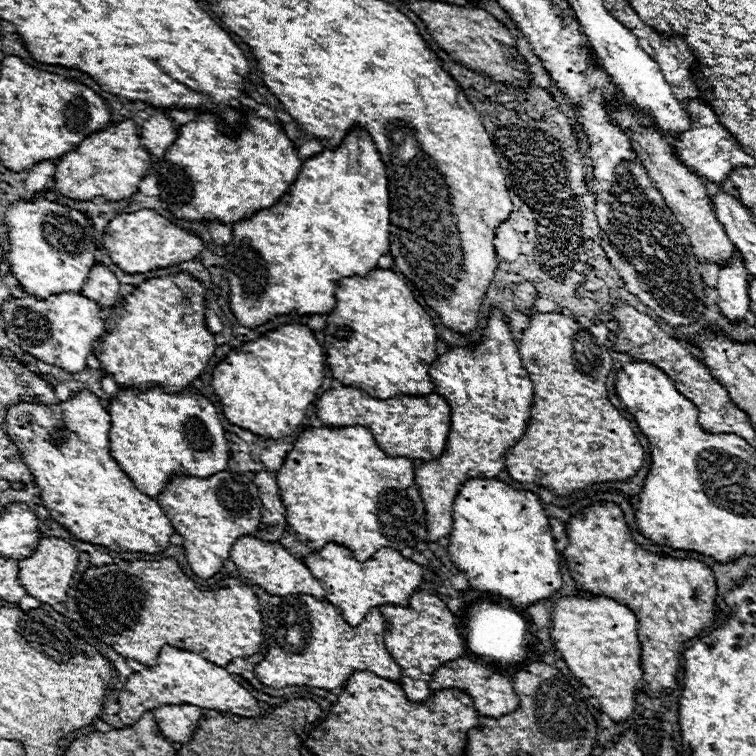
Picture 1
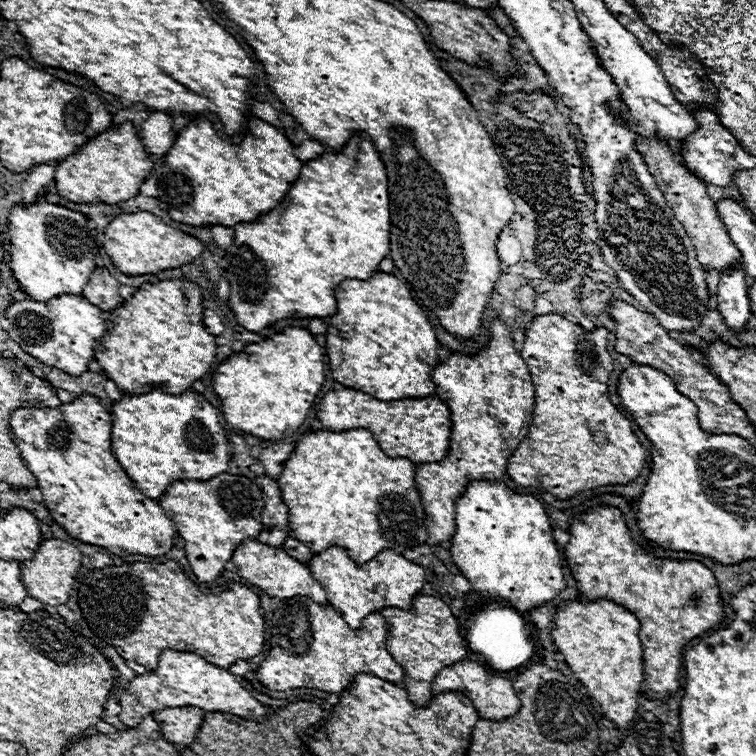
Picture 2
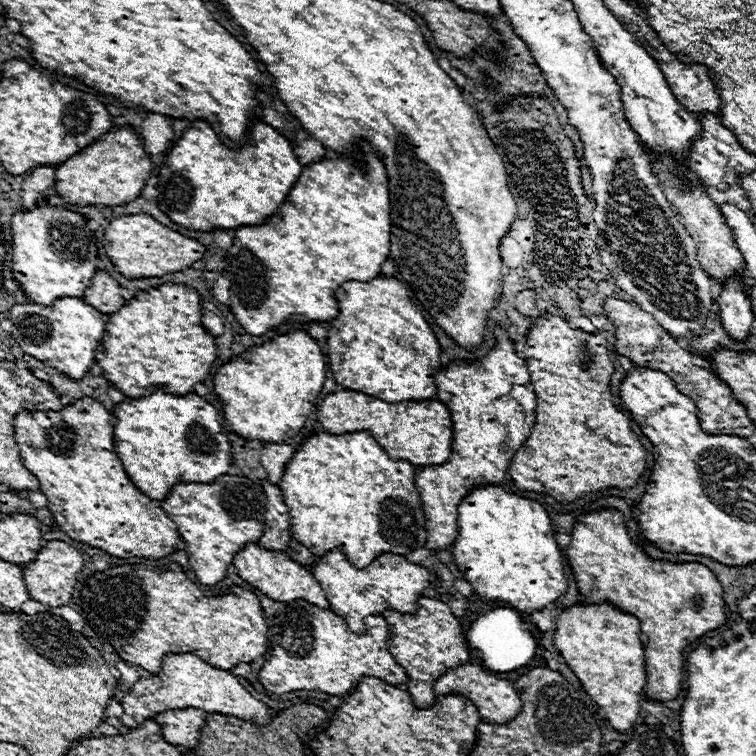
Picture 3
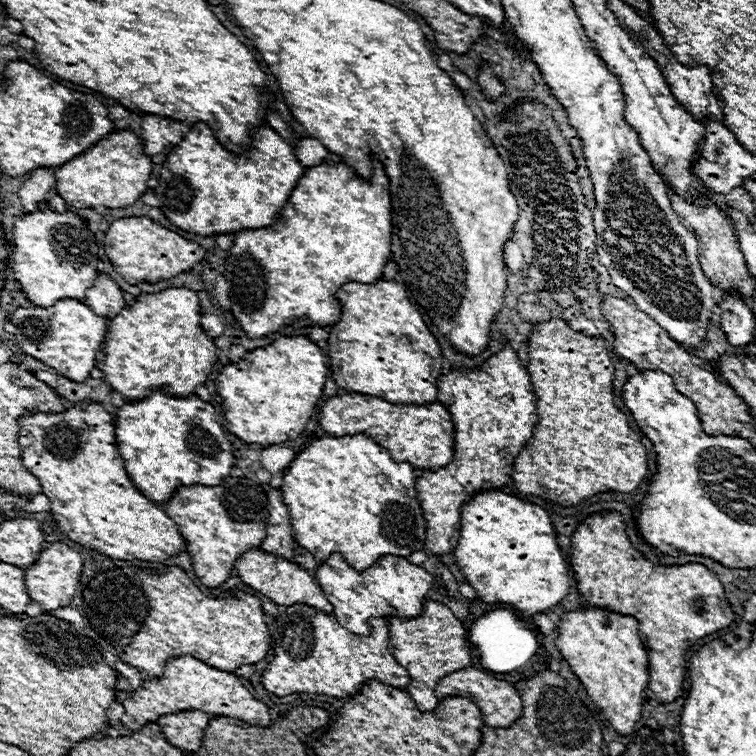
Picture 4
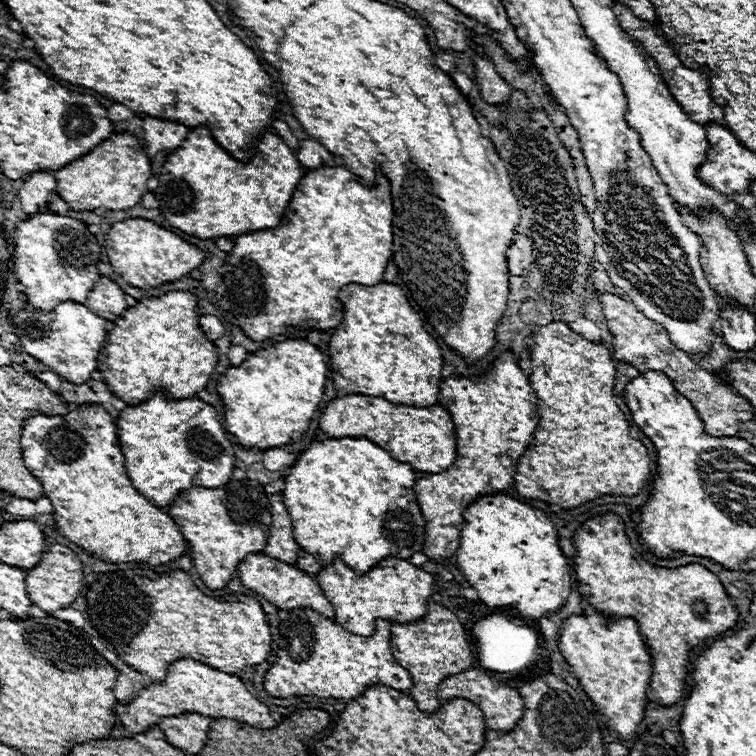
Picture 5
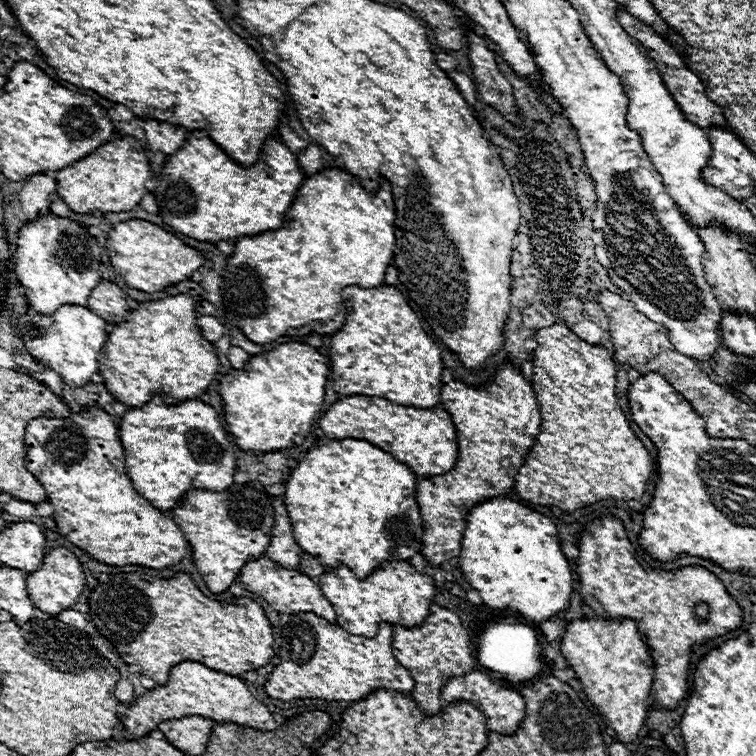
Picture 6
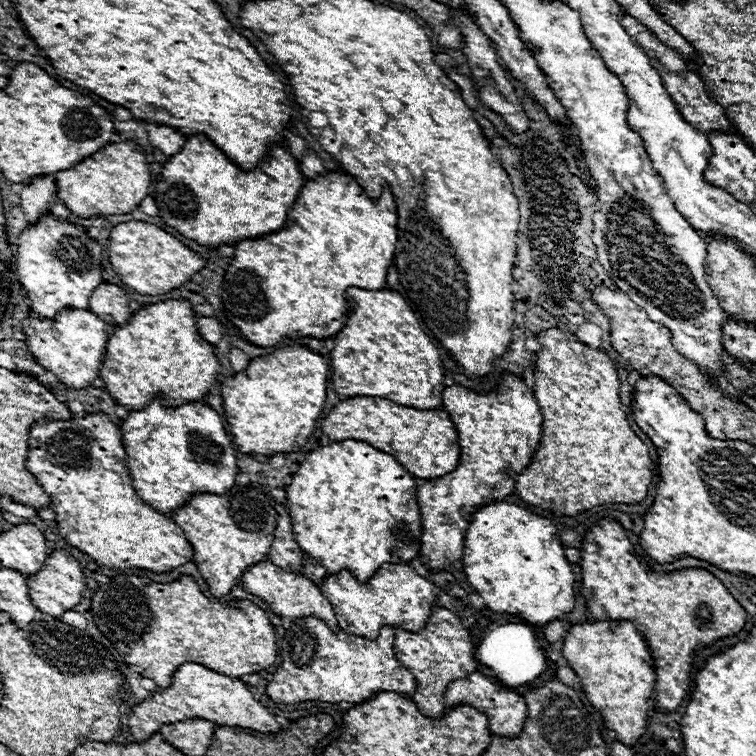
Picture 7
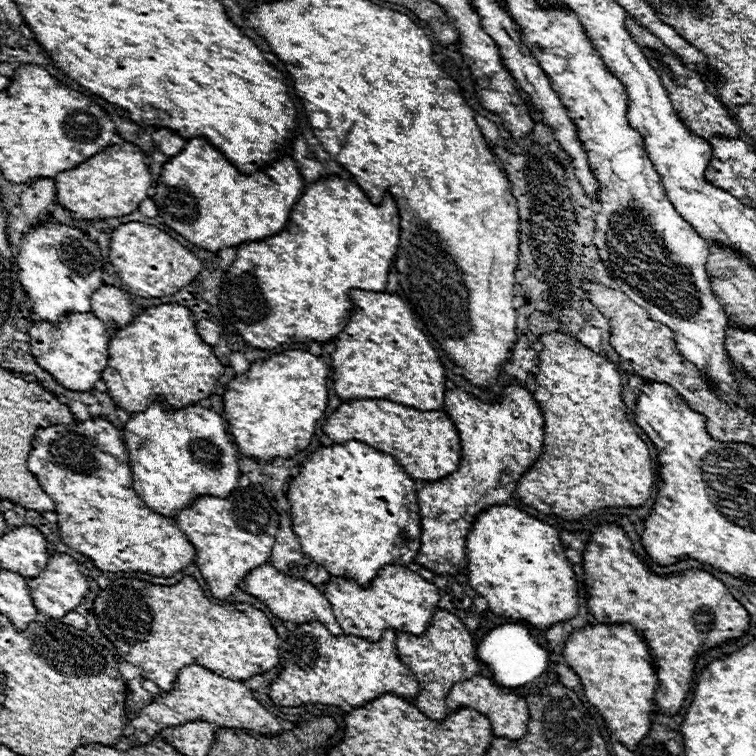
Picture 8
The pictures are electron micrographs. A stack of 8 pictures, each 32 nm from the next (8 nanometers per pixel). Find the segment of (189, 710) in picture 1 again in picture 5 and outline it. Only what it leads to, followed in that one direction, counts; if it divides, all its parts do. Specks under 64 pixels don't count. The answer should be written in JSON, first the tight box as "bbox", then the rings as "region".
{"bbox":[158,714,212,754],"region":[[[180,714],[180,718],[162,718],[162,722],[158,722],[166,742],[174,744],[186,754],[198,754],[202,750],[210,724],[212,718],[198,714]]]}

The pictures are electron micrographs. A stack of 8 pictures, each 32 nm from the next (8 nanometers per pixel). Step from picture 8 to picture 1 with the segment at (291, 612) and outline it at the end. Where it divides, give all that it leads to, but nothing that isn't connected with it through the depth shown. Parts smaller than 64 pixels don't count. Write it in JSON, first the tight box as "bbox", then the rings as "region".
{"bbox":[230,536,324,598],"region":[[[242,536],[240,540],[234,542],[230,550],[230,560],[236,564],[242,576],[250,578],[254,584],[262,586],[266,592],[276,594],[276,596],[286,596],[286,594],[312,594],[316,598],[324,598],[324,588],[322,584],[310,574],[310,570],[294,558],[282,544],[278,542],[262,542],[256,536]]]}

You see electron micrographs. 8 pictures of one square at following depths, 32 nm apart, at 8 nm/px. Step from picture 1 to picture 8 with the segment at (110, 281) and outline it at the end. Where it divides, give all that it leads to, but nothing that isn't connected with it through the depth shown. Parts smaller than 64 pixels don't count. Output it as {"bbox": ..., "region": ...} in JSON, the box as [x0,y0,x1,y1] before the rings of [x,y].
{"bbox":[90,286,134,328],"region":[[[100,286],[90,298],[90,306],[94,316],[98,316],[106,326],[112,328],[122,328],[130,324],[134,318],[128,294],[116,286]]]}

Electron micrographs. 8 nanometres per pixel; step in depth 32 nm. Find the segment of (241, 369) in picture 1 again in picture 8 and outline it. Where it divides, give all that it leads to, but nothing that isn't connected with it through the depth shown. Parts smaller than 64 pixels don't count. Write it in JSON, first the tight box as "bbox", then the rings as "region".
{"bbox":[224,350,328,460],"region":[[[284,350],[278,352],[266,360],[256,360],[250,364],[246,378],[234,376],[226,386],[224,386],[224,416],[230,424],[230,434],[234,436],[234,444],[238,446],[238,452],[250,458],[260,458],[260,460],[272,460],[276,456],[288,458],[298,454],[298,450],[304,450],[310,444],[310,438],[314,436],[318,420],[324,416],[324,408],[328,402],[328,364],[324,358],[314,356],[306,350]]]}

